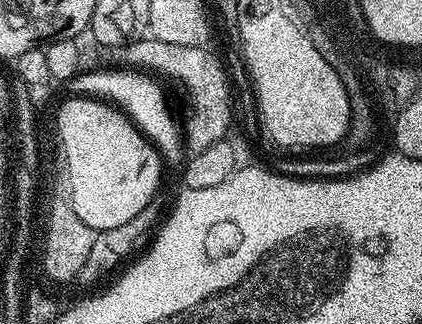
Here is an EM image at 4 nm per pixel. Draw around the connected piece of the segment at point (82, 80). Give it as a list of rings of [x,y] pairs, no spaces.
[[[88,69],[77,74],[71,80],[71,94],[76,97],[87,97],[111,103],[113,107],[124,112],[144,138],[160,152],[163,162],[183,164],[186,159],[186,147],[182,142],[182,131],[172,120],[172,111],[168,108],[168,99],[151,74],[141,73],[136,69]]]

